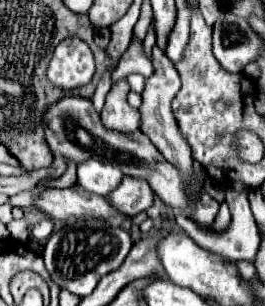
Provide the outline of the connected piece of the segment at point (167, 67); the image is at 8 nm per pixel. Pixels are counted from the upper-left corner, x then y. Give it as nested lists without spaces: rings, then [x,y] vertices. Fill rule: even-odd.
[[[153,46],[153,50],[151,50],[151,62],[153,62],[155,72],[147,78],[147,84],[145,84],[145,90],[143,90],[143,104],[139,106],[139,114],[141,114],[139,128],[155,144],[155,148],[179,170],[179,174],[183,178],[183,184],[185,184],[185,190],[199,198],[201,196],[201,186],[199,186],[199,180],[193,178],[191,150],[189,150],[189,144],[185,142],[185,138],[181,138],[181,132],[179,132],[177,122],[175,122],[173,112],[171,112],[171,100],[181,86],[179,74],[177,74],[173,62],[157,46]]]

